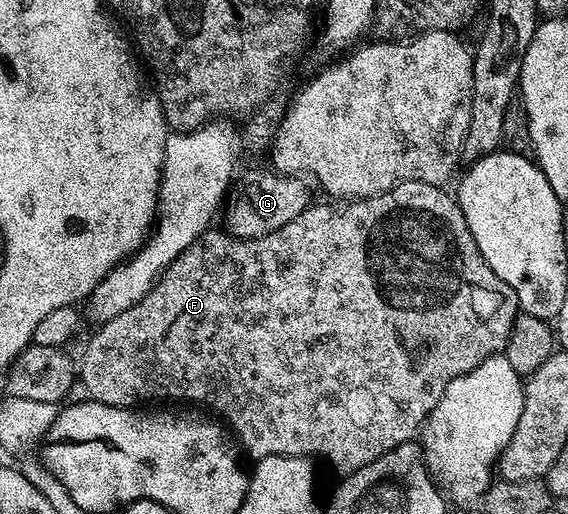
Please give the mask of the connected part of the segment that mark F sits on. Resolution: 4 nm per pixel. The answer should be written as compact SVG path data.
M407 180L401 184L394 185L392 188L387 188L385 192L377 192L375 196L352 198L347 202L328 202L332 204L313 203L306 210L302 210L302 214L298 214L298 218L294 218L294 222L286 222L286 226L282 226L265 236L256 237L253 240L240 240L237 236L228 235L227 231L224 230L219 230L220 232L215 232L215 230L203 232L190 246L186 246L186 250L182 250L182 254L178 254L178 258L174 258L174 262L170 262L168 269L158 277L156 284L140 302L130 306L130 310L122 310L122 314L118 314L118 318L110 318L110 322L101 324L95 329L96 333L89 338L88 345L85 346L80 360L78 356L78 380L81 385L84 383L84 388L88 391L85 392L87 399L97 400L106 406L127 409L143 405L140 404L143 400L152 400L155 396L173 396L176 400L189 400L192 404L205 404L206 407L213 408L217 412L215 415L229 429L231 429L230 427L233 428L231 431L234 433L239 447L247 455L249 452L252 458L262 456L306 456L317 458L316 456L325 456L340 471L340 474L358 470L362 466L374 462L374 458L382 458L382 454L409 443L423 428L424 420L430 414L430 410L434 410L434 406L438 406L438 398L441 392L444 391L445 386L454 378L464 376L470 370L477 368L487 356L493 355L497 351L496 336L500 339L500 342L507 341L508 335L512 332L512 323L518 315L518 305L514 290L510 286L506 286L506 282L502 282L502 278L498 278L498 274L494 274L494 270L490 270L486 258L482 258L482 250L478 250L478 242L474 242L474 234L470 234L470 226L466 226L466 218L462 214L460 205L456 203L455 195L451 191L444 191L448 190L445 190L438 184Z

